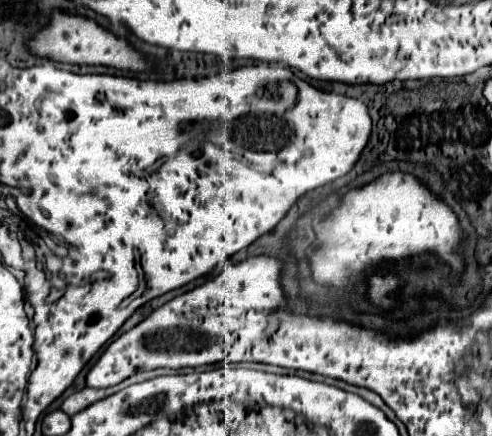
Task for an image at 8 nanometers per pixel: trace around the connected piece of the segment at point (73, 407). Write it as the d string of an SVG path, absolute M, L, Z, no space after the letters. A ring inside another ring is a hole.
M133 377L117 383L115 387L107 387L107 389L85 387L85 389L81 389L81 391L69 395L69 397L63 401L61 409L63 409L67 415L75 415L75 413L79 413L81 409L85 409L87 405L91 405L91 403L95 403L95 401L99 401L99 399L105 399L105 397L109 397L109 395L113 395L113 393L129 387L129 385L133 385Z

